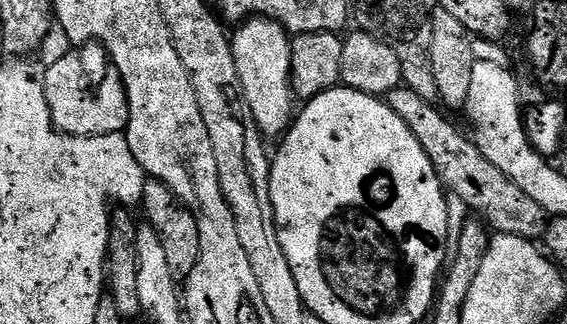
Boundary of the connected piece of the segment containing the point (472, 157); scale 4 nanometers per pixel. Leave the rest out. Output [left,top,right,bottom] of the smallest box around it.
[384,87,548,242]

